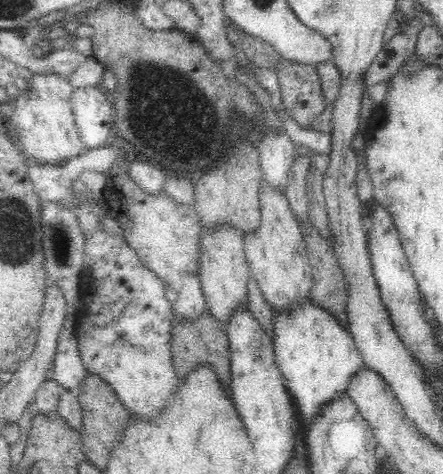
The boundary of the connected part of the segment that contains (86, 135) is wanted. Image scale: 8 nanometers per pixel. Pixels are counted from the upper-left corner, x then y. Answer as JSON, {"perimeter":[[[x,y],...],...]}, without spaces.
{"perimeter":[[[101,84],[74,88],[71,93],[74,121],[85,150],[108,146],[113,137],[115,111]]]}

